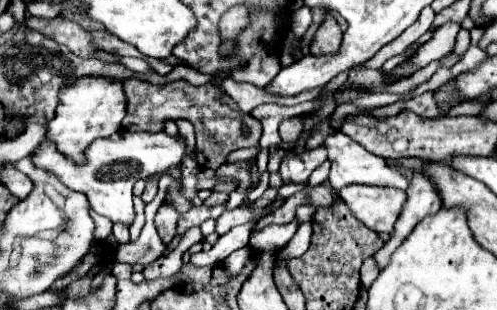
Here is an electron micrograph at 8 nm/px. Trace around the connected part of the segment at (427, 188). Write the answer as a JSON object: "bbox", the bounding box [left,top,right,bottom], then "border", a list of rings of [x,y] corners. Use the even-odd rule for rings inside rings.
{"bbox":[375,172,441,268],"border":[[[415,172],[413,180],[407,188],[407,202],[395,224],[395,232],[391,234],[389,242],[385,242],[385,246],[375,254],[379,268],[385,268],[389,264],[391,254],[401,246],[401,242],[407,238],[407,234],[425,216],[439,212],[439,208],[441,208],[441,196],[437,194],[437,186],[433,186],[433,182],[429,182],[429,178],[425,178],[425,174]]]}

